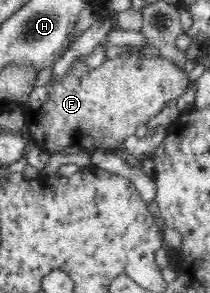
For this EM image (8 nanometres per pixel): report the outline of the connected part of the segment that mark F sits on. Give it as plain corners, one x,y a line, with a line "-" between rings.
120,55
119,58
108,60
91,71
87,71
85,64
81,65
79,59
59,82
52,85
48,83
30,91
23,109
29,138
34,141
36,147
51,152
72,146
96,150
99,153
108,152
120,147
123,139
134,136
138,125
147,124
148,120
156,117
172,99
178,99
188,93
188,85
190,73
172,59
166,59
164,55
156,55
156,58

